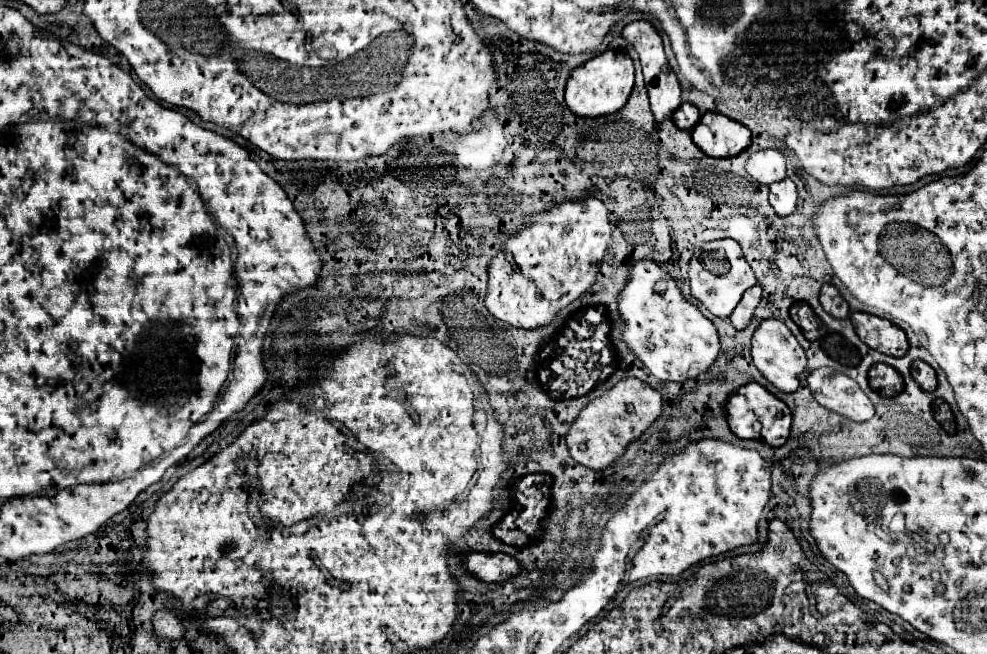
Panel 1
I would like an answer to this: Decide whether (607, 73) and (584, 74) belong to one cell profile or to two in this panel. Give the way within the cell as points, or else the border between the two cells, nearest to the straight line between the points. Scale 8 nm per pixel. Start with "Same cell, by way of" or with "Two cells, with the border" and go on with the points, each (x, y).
Same cell, by way of (596, 75)

